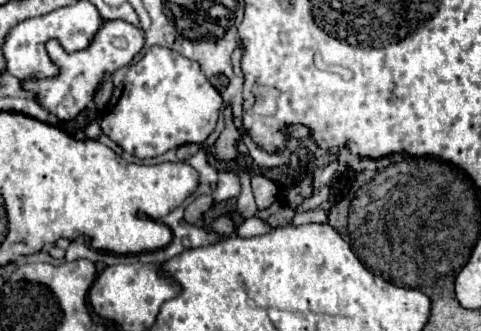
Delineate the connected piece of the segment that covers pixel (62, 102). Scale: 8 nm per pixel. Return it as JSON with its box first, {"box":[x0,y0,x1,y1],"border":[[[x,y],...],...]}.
{"box":[22,20,144,120],"border":[[[110,20],[110,22],[102,24],[96,38],[92,40],[92,44],[86,50],[68,54],[68,52],[64,52],[64,48],[56,40],[50,40],[46,44],[46,50],[48,50],[48,56],[58,64],[60,74],[56,78],[50,78],[50,80],[22,82],[22,86],[26,90],[32,90],[34,94],[38,94],[40,96],[38,102],[48,112],[52,112],[56,118],[72,120],[88,106],[88,102],[92,100],[92,96],[98,88],[100,78],[106,72],[114,72],[122,66],[128,66],[130,60],[142,50],[142,46],[144,46],[144,32],[140,28],[136,28],[128,22],[122,22],[122,20]]]}

